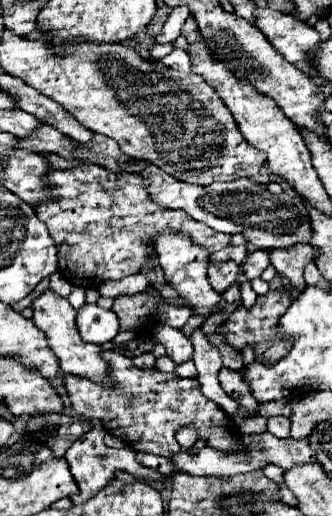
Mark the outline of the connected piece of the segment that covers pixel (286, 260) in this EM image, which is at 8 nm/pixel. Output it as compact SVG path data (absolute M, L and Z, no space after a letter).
M300 243L294 245L290 249L274 249L268 253L270 255L270 263L276 267L278 273L282 273L286 279L290 279L290 283L296 289L304 289L304 267L314 261L316 257L316 249L308 243Z

